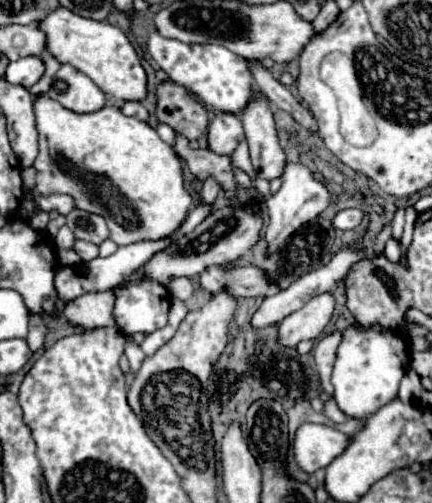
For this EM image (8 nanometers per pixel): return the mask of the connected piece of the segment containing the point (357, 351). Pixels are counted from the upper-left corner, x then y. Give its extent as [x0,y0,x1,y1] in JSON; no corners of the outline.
[332,323,410,419]

